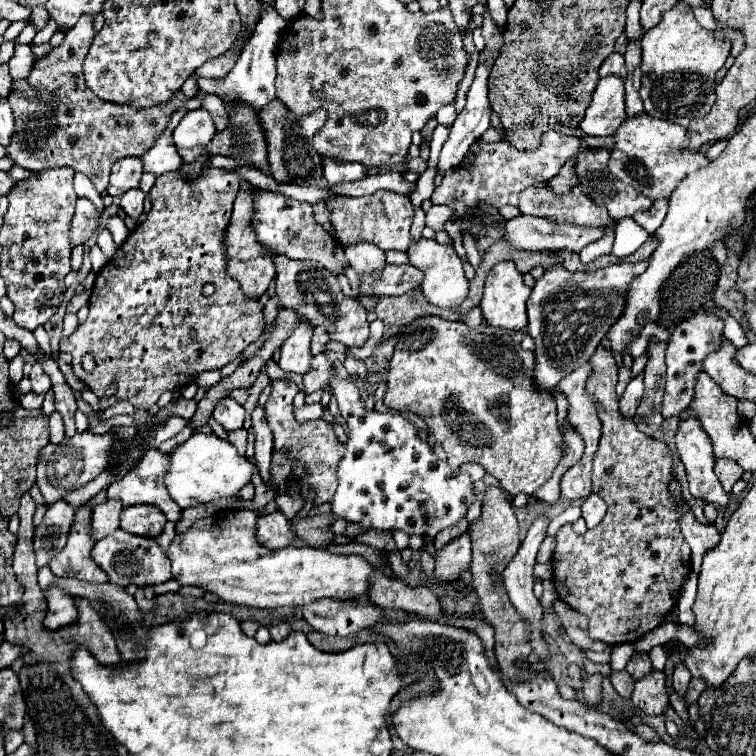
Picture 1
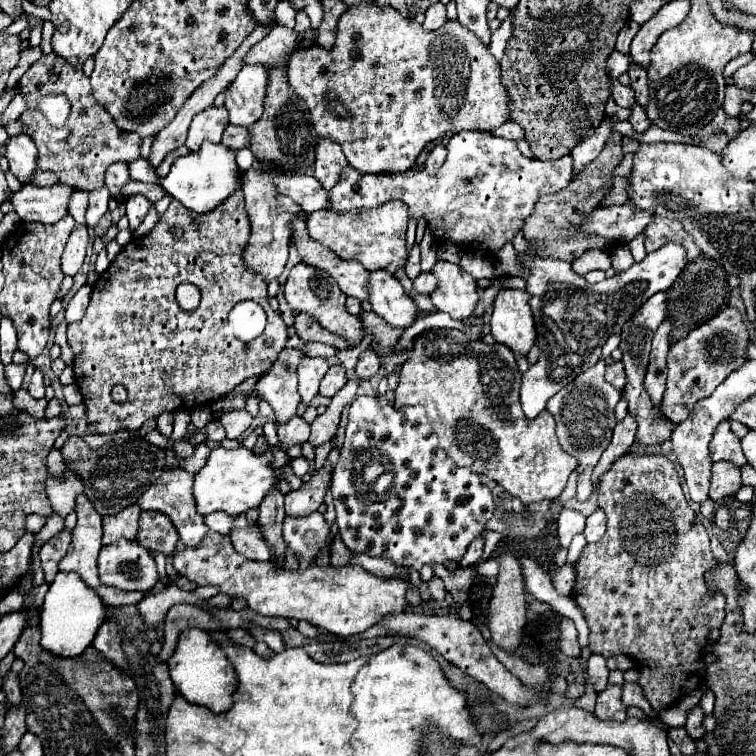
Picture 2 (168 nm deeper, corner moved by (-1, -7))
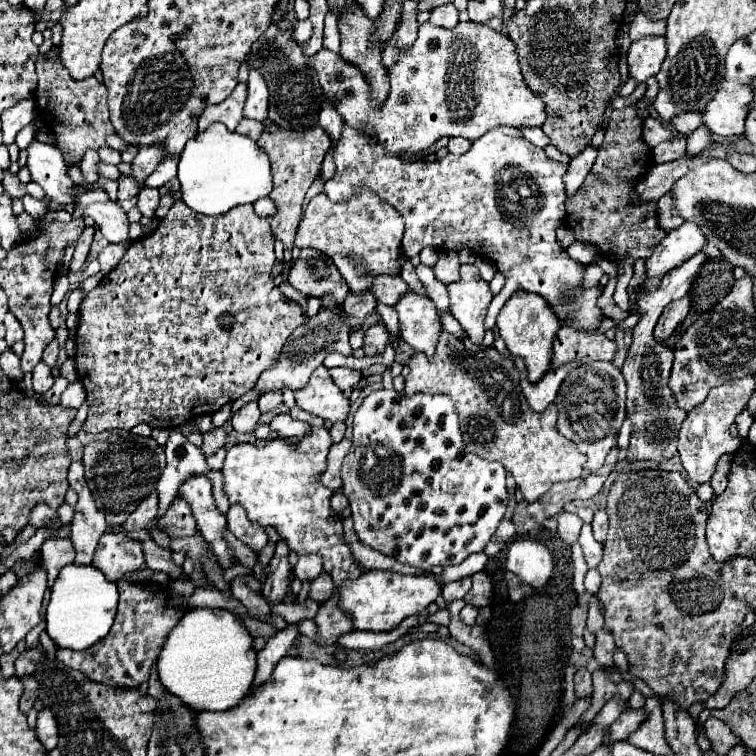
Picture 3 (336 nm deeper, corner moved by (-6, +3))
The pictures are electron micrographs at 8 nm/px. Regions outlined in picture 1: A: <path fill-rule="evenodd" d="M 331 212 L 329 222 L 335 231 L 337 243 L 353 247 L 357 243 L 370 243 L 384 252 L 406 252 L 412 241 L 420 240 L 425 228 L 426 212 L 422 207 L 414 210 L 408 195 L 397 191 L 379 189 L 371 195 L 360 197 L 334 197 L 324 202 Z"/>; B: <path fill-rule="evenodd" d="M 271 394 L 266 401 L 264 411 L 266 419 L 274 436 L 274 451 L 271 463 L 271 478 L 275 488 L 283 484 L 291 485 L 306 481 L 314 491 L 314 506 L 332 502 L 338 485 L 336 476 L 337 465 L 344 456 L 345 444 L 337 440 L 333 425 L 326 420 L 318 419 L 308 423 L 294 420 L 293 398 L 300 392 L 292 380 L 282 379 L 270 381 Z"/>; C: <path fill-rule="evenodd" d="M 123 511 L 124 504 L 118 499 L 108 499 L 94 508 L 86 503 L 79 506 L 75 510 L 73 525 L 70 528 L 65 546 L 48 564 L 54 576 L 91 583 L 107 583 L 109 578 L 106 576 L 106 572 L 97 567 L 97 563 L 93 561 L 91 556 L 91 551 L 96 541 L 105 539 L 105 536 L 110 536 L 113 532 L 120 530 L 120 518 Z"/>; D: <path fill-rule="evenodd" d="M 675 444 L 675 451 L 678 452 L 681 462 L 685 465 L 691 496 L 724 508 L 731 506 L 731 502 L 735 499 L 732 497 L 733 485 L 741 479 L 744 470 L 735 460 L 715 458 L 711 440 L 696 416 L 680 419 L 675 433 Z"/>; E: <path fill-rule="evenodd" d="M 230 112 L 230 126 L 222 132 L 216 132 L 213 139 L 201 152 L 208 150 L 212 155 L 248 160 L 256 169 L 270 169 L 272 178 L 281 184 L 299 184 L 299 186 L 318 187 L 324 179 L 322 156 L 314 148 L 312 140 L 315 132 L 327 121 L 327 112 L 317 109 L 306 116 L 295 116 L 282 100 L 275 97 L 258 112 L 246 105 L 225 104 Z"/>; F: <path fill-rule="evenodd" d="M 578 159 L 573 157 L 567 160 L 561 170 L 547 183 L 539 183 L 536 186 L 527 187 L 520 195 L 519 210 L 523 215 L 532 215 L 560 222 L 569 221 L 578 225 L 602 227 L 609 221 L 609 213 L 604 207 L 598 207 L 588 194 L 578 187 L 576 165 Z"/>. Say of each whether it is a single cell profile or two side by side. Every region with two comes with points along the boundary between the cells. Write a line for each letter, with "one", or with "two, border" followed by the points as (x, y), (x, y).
A: two, border (414, 210), (409, 228), (409, 237), (412, 240)
B: one
C: two, border (93, 508), (91, 513), (91, 535), (95, 541)
D: two, border (715, 458), (712, 470), (720, 485), (731, 495)
E: two, border (257, 112), (255, 114), (264, 134), (269, 168)
F: two, border (546, 183), (545, 185), (556, 196), (564, 196), (577, 187)

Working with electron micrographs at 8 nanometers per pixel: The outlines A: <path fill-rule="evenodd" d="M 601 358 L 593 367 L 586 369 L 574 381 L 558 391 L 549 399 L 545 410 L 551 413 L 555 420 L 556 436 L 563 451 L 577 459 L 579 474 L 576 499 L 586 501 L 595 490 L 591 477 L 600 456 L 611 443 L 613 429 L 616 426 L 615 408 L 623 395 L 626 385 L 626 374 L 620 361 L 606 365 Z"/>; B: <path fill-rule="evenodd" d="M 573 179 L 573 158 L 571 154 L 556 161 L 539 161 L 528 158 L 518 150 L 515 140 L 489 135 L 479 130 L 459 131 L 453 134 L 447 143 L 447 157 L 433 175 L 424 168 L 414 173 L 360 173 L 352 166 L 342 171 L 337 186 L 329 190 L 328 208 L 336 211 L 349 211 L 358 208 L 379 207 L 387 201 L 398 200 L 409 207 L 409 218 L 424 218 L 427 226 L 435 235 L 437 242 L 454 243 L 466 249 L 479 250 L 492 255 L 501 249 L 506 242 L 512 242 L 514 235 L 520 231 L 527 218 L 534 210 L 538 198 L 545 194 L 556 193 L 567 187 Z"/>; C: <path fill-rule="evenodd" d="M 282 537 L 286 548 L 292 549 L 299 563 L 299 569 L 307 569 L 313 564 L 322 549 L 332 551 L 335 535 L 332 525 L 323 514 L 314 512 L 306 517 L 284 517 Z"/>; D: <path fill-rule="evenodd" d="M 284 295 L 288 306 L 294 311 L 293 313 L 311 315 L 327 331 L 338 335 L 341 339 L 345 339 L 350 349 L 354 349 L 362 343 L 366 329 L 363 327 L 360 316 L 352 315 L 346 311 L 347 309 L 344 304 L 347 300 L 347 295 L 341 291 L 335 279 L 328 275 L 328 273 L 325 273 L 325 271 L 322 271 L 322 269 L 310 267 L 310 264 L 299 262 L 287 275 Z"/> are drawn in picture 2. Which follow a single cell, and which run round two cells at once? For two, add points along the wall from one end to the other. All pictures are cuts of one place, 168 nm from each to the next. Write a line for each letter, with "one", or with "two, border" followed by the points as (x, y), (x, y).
A: two, border (607, 366), (604, 370), (604, 377), (622, 392)
B: one
C: one
D: one

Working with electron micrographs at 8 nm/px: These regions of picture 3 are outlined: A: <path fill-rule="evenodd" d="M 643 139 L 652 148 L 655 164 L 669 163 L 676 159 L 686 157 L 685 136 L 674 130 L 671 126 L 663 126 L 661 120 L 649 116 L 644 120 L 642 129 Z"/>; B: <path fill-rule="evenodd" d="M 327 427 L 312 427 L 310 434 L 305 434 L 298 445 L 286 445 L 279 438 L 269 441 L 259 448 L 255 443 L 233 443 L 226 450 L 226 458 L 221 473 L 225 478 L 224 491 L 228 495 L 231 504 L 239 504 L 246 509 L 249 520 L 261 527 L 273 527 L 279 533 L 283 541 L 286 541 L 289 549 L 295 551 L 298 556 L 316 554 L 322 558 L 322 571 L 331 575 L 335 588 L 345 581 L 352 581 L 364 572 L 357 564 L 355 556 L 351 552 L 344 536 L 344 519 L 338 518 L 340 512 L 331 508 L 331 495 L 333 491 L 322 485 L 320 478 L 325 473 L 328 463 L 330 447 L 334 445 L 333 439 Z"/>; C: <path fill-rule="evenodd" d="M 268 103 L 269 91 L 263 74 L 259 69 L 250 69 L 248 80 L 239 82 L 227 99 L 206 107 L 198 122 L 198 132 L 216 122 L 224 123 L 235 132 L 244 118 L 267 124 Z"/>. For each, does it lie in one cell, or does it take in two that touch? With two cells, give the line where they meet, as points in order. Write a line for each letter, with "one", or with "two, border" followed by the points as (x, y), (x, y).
A: two, border (684, 138), (676, 137), (670, 141), (660, 142), (652, 148)
B: one
C: two, border (246, 81), (247, 96), (243, 106), (244, 117)

